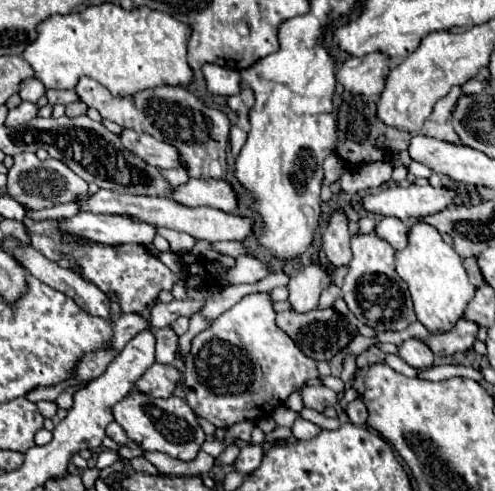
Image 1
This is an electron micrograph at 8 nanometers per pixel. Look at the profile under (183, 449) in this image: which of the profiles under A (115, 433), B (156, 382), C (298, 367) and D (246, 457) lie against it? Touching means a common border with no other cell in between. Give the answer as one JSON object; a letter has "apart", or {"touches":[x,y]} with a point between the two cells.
{"A":{"touches":[123,430]},"B":{"touches":[151,394]},"C":{"touches":[191,408]},"D":"apart"}

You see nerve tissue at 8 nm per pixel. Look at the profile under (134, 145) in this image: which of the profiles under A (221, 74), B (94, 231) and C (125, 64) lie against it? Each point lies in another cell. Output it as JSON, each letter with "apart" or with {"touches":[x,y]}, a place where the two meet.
{"A":"apart","B":"apart","C":"apart"}

